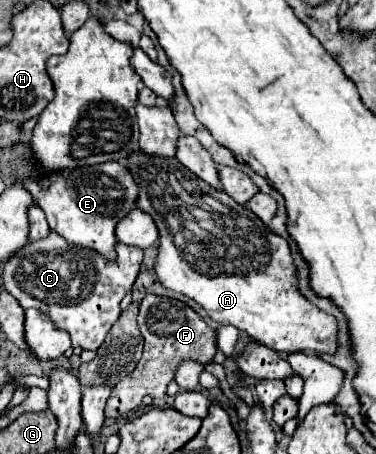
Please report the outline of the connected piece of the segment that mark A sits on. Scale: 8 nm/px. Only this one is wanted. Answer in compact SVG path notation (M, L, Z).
M180 137L176 157L182 165L174 157L144 157L140 151L134 151L128 161L128 169L140 189L136 203L140 209L150 213L158 225L160 249L156 257L156 275L160 283L198 301L212 321L220 325L234 325L236 329L246 331L254 341L278 353L334 355L338 351L338 321L300 293L298 271L288 241L268 231L260 217L236 203L230 195L210 187L220 185L218 167L212 155L196 139Z

